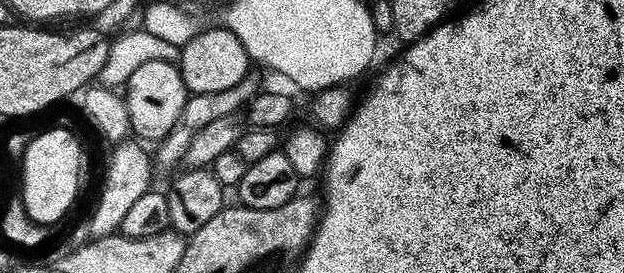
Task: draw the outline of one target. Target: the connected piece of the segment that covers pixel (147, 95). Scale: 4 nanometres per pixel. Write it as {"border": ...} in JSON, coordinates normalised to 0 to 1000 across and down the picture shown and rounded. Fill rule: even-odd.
{"border":[[[242,223],[228,231],[207,278],[200,311],[200,363],[210,484],[224,516],[253,520],[285,462],[303,363],[303,333],[292,293],[285,231]]]}

